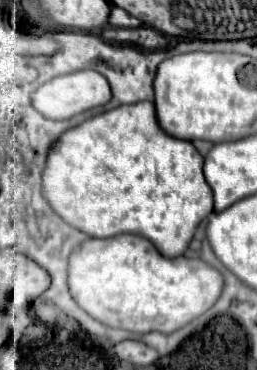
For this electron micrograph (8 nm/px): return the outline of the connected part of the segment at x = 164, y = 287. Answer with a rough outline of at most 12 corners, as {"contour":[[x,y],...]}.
{"contour":[[141,235],[87,239],[69,289],[93,319],[173,333],[223,275]]}

